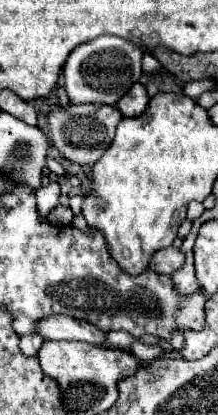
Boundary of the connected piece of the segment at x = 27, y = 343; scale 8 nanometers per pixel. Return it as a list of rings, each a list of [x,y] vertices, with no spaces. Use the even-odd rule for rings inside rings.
[[[26,334],[26,336],[20,338],[20,348],[22,348],[22,352],[26,356],[36,356],[38,350],[40,350],[40,346],[42,346],[42,342],[44,342],[42,336],[38,336],[38,334]]]

